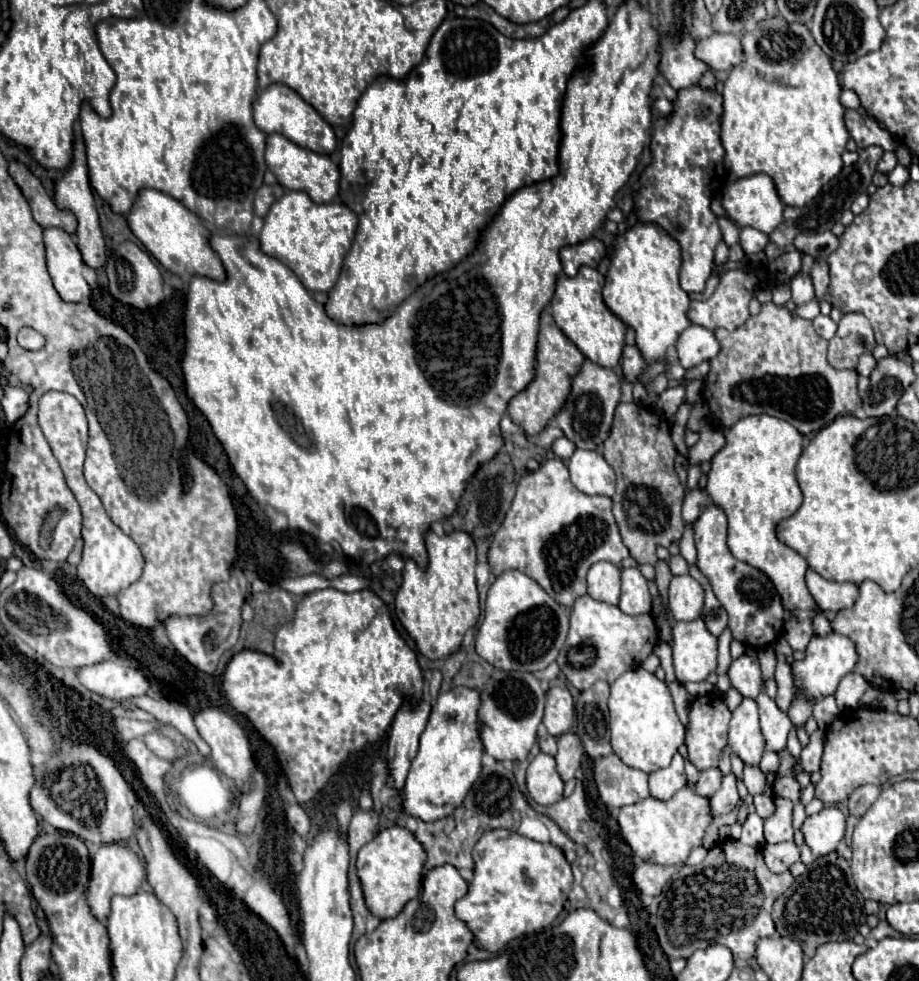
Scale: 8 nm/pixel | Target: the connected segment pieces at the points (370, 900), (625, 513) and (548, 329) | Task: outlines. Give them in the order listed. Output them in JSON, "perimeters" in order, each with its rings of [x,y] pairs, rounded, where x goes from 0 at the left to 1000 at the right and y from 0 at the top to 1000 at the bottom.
{"perimeters":[[[[424,842],[413,846],[411,852],[390,869],[387,877],[390,893],[403,930],[413,938],[429,936],[444,917],[453,915],[459,905],[461,879],[464,866],[446,846],[442,846],[440,842]]],[[[672,412],[664,446],[657,451],[657,467],[670,479],[670,504],[666,522],[679,557],[694,575],[714,575],[714,559],[729,559],[740,552],[746,534],[742,532],[744,495],[733,479],[736,455],[729,446],[727,428],[699,412]]],[[[592,318],[588,324],[583,365],[585,365],[585,377],[583,377],[581,389],[577,389],[575,396],[561,402],[553,412],[553,422],[557,430],[564,432],[575,444],[585,444],[596,434],[596,430],[605,426],[607,418],[612,418],[612,414],[616,412],[616,406],[620,404],[622,387],[627,385],[635,369],[633,359],[612,340],[612,336],[605,332],[603,324],[596,318]]]]}

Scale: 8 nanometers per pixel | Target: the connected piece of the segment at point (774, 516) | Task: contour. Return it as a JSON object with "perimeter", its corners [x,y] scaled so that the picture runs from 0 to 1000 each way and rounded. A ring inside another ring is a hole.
{"perimeter":[[[827,422],[827,424],[805,426],[797,436],[788,440],[788,444],[790,444],[790,455],[775,467],[768,499],[775,506],[775,512],[781,514],[792,526],[792,559],[799,565],[799,569],[829,581],[842,593],[842,599],[847,601],[847,608],[851,610],[851,618],[860,624],[860,630],[853,634],[853,650],[864,663],[877,663],[879,654],[886,650],[884,632],[888,628],[886,610],[879,603],[877,593],[875,593],[879,573],[868,563],[864,563],[862,559],[857,559],[844,548],[847,532],[860,528],[873,514],[873,502],[864,485],[866,471],[873,463],[873,442],[864,434],[860,434],[855,428]]]}

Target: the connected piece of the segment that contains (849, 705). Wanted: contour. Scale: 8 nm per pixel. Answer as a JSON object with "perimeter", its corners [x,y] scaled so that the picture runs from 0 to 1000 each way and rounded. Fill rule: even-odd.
{"perimeter":[[[925,685],[916,691],[916,695],[912,697],[912,703],[910,703],[910,716],[912,716],[912,722],[914,724],[927,724],[927,722],[934,722],[936,718],[936,712],[940,709],[945,701],[945,695],[938,691],[938,687],[934,685]]]}

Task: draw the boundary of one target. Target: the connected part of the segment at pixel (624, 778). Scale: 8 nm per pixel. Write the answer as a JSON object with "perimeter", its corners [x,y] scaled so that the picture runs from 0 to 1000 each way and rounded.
{"perimeter":[[[670,769],[646,777],[646,795],[662,824],[675,824],[707,811],[705,789],[681,781]]]}

